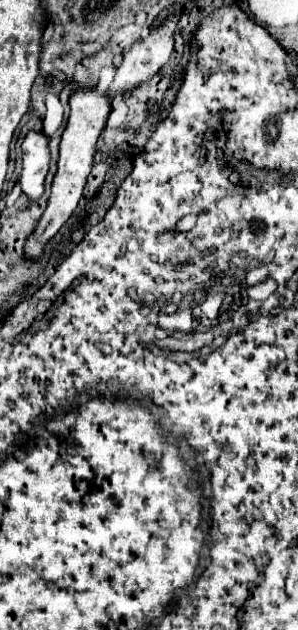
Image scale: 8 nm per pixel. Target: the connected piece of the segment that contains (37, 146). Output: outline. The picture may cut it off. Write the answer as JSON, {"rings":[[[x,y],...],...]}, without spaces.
{"rings":[[[28,132],[22,142],[22,172],[18,178],[18,184],[28,200],[38,200],[42,196],[48,162],[48,138],[42,132]]]}

